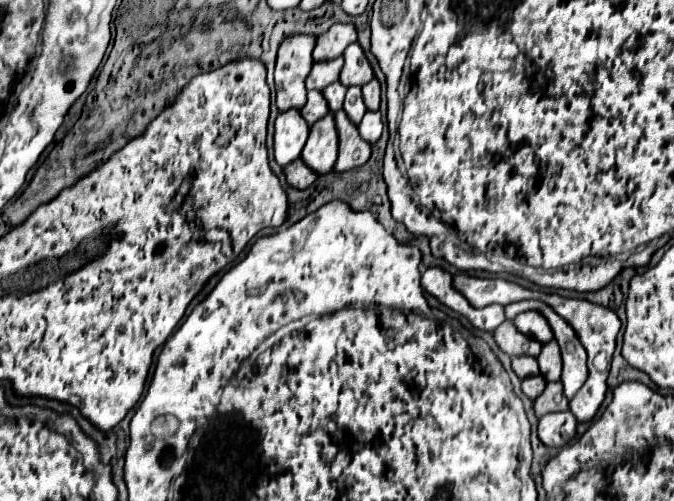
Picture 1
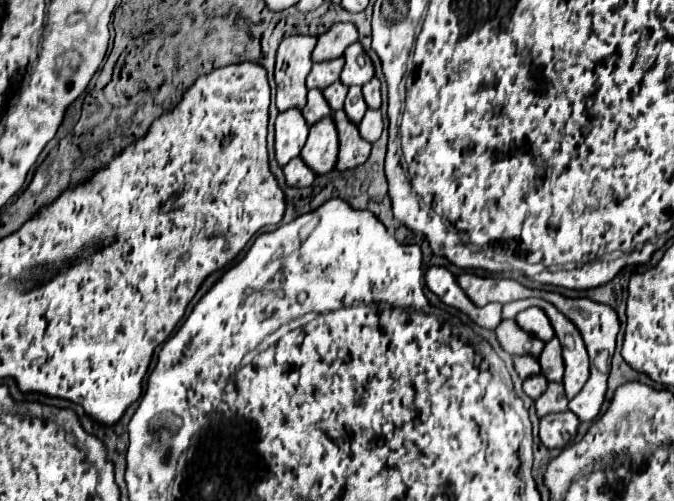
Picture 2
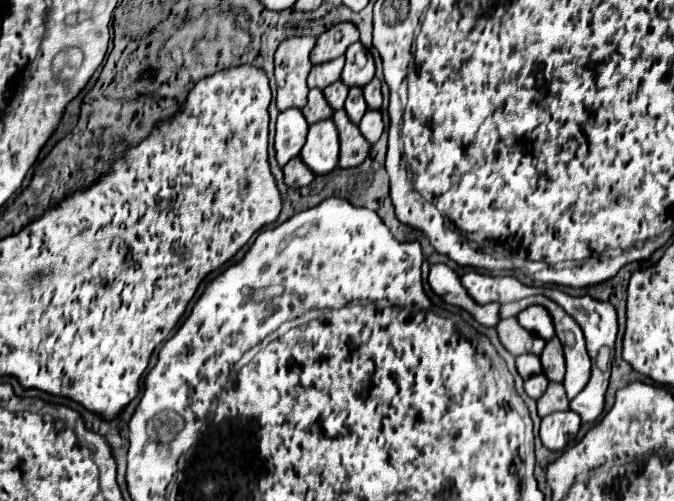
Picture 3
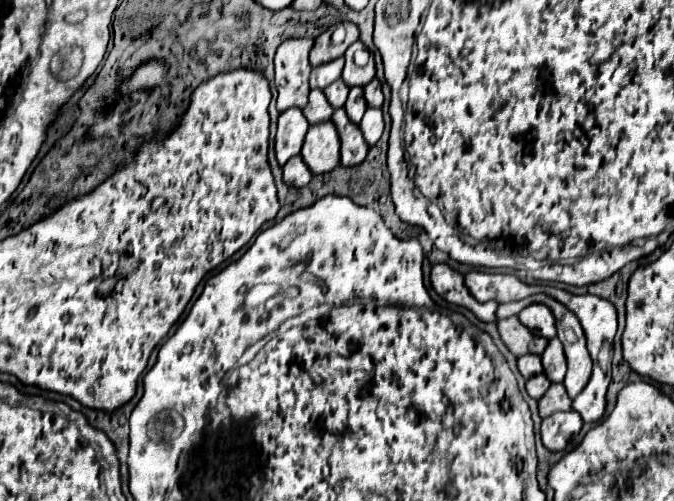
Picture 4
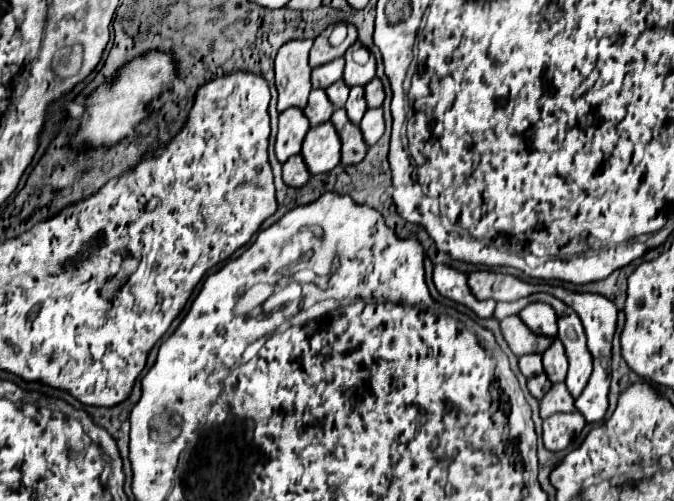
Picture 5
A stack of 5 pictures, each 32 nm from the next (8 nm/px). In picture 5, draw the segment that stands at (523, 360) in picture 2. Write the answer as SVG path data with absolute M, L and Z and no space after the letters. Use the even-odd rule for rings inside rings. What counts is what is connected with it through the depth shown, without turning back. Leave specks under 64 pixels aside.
M526 354L520 358L520 372L526 376L526 378L532 378L532 376L538 376L542 374L542 356L540 354Z

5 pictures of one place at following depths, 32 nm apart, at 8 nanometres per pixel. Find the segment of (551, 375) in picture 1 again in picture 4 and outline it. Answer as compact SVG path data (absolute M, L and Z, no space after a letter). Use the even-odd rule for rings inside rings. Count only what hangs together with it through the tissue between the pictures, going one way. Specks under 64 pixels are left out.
M552 338L548 342L548 348L542 354L542 366L544 374L550 382L562 382L566 376L566 356L562 350L562 344L558 338Z

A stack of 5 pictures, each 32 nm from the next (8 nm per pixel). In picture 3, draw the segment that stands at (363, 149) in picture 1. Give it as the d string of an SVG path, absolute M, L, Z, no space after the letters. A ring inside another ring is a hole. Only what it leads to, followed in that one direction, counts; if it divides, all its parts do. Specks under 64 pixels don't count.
M336 110L332 116L338 134L340 134L340 168L354 168L360 166L368 152L370 152L370 144L364 140L360 128L356 124L352 124L352 120L346 116L344 110Z

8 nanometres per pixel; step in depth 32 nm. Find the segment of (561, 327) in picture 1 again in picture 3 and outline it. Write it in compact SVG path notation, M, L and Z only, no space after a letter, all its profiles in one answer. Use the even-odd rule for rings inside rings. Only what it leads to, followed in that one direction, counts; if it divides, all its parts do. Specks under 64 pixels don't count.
M530 296L530 298L518 300L518 302L502 304L500 318L518 316L518 312L528 308L530 304L540 304L552 314L556 336L560 338L560 342L564 346L564 358L566 358L566 376L564 376L562 384L566 388L568 398L572 400L586 386L586 382L590 378L590 356L586 352L584 334L582 334L578 322L564 308L554 304L554 300L550 300L546 296Z

